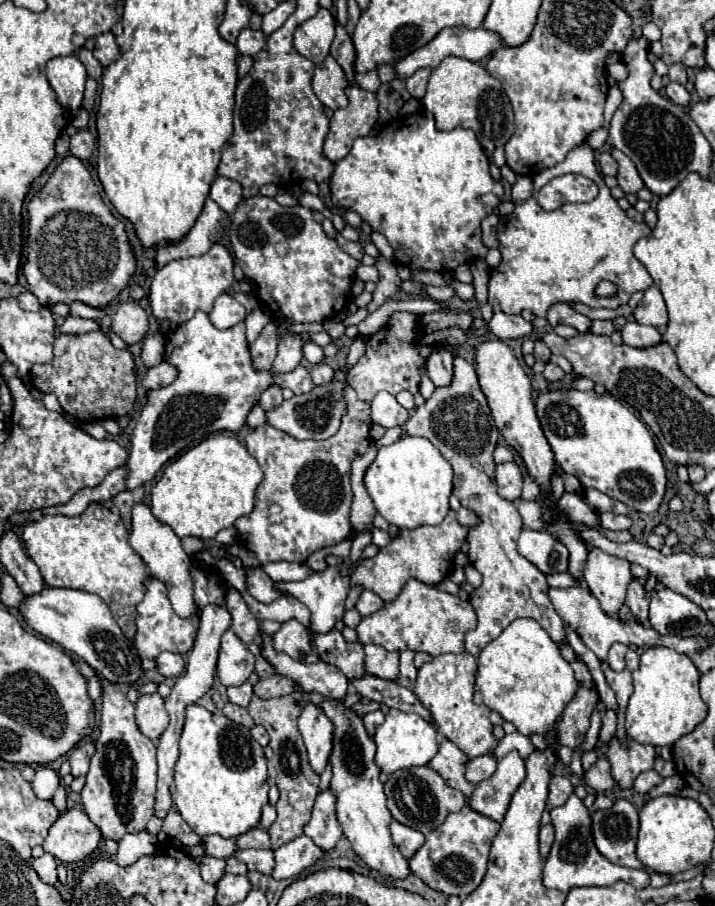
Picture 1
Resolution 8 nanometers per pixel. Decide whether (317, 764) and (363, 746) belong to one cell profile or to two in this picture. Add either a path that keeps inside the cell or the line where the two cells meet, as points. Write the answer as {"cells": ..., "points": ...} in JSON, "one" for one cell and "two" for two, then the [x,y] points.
{"cells":"two","points":[[319,705],[321,706],[321,709],[323,709],[323,711],[329,716],[329,719],[331,719],[334,725],[333,750],[328,762]]}

